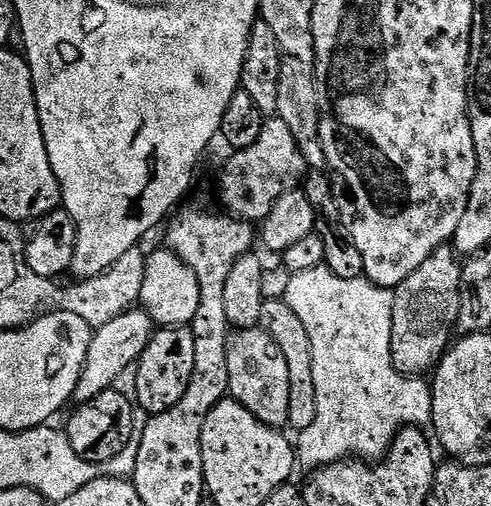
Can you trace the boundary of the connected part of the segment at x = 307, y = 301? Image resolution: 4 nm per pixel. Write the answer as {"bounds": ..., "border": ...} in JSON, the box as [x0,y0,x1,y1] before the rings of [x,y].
{"bounds":[284,265,432,471],"border":[[[319,265],[314,267],[314,271],[302,271],[291,274],[290,285],[286,290],[284,302],[298,315],[298,320],[302,322],[302,327],[306,327],[306,335],[310,335],[310,351],[314,355],[314,395],[318,395],[318,415],[314,415],[314,423],[310,427],[299,430],[295,438],[294,448],[298,458],[298,465],[301,470],[311,471],[320,469],[324,465],[329,465],[335,461],[347,461],[349,459],[375,459],[383,458],[388,448],[392,446],[392,440],[401,429],[408,425],[417,427],[428,427],[432,424],[432,386],[427,380],[420,377],[405,377],[394,367],[392,356],[390,355],[390,323],[392,322],[392,312],[394,311],[394,292],[390,289],[383,289],[375,285],[373,281],[364,277],[358,279],[342,279],[334,275],[334,271]]]}

